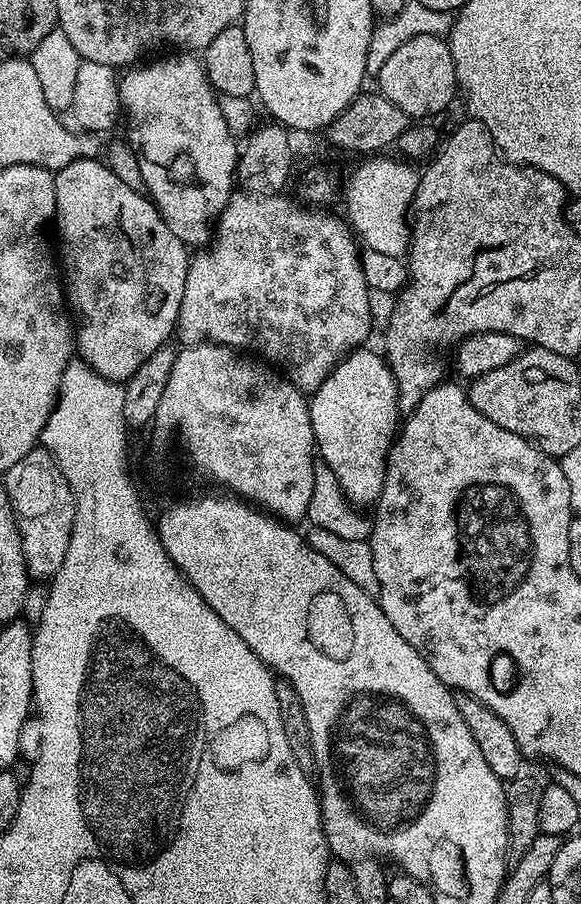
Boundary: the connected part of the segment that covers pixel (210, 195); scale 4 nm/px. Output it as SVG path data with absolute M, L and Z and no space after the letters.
M188 50L176 55L180 56L168 56L153 64L141 63L139 66L129 67L118 80L120 106L123 119L128 119L126 139L136 151L138 166L142 166L147 195L159 210L166 226L174 230L174 234L184 245L204 246L213 235L213 221L228 205L228 199L234 191L232 178L237 175L237 137L226 126L220 100L212 83L208 81L203 59Z

